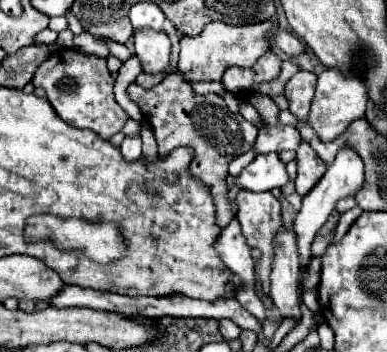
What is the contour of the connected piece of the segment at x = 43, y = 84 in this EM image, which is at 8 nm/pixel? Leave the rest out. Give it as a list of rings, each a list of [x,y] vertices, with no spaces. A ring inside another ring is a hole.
[[[65,48],[53,52],[45,64],[35,70],[33,86],[47,92],[47,100],[61,120],[75,128],[89,128],[103,140],[109,140],[113,134],[121,132],[129,114],[115,102],[113,84],[115,78],[107,68],[107,60],[95,54],[83,54],[75,48]]]

